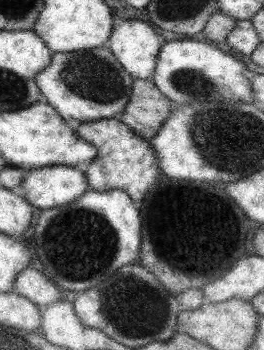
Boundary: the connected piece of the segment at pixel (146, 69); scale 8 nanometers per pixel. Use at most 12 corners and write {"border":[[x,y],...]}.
{"border":[[128,20],[106,48],[134,79],[150,79],[163,42]]}

